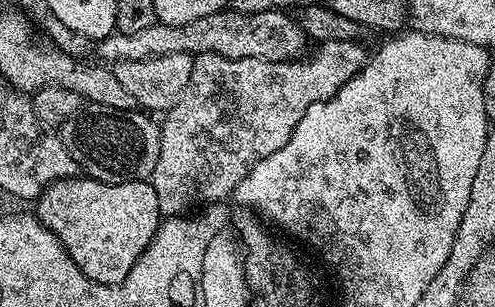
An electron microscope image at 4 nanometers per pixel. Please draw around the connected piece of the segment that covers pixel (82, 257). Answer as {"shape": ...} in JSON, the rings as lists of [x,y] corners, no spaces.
{"shape":[[[73,178],[59,180],[51,184],[35,201],[34,215],[58,237],[70,258],[82,270],[86,278],[99,284],[121,284],[134,270],[134,264],[150,246],[154,234],[160,229],[161,215],[158,210],[158,194],[148,180],[131,180],[121,184],[107,184],[91,178]]]}

